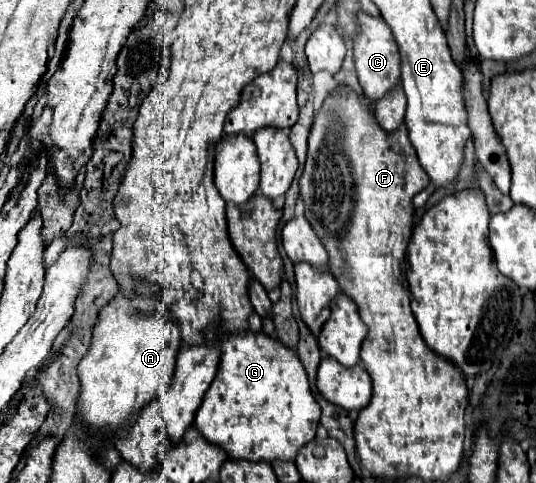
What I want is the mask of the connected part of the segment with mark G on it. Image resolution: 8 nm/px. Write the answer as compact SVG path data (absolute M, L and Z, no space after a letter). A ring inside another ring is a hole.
M242 331L224 339L218 373L210 389L206 391L204 401L196 411L196 419L194 419L194 425L208 441L220 445L232 459L294 461L298 447L306 445L310 439L316 437L318 421L320 421L320 405L316 403L310 391L304 365L300 363L298 355L292 349L288 349L278 339L262 331L260 333Z

